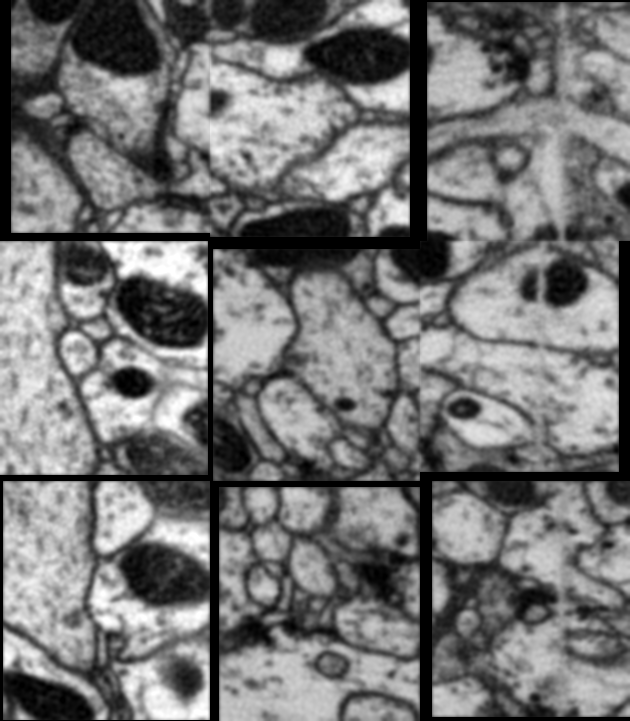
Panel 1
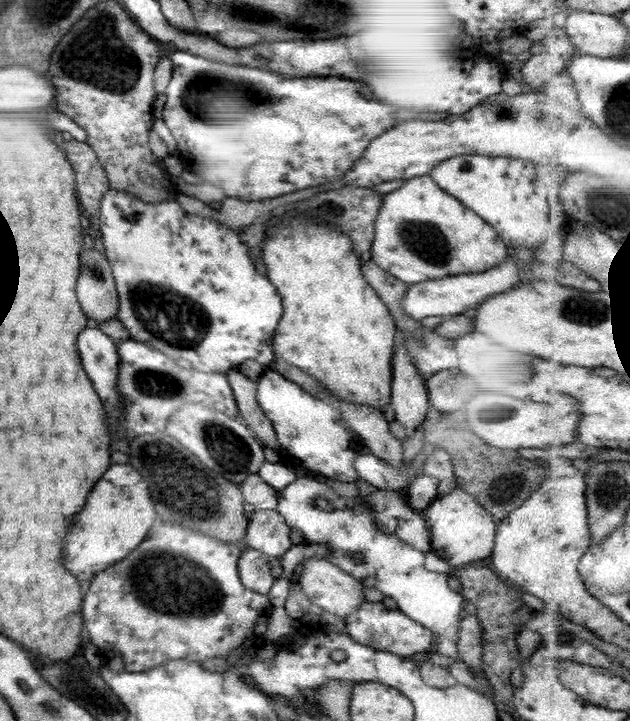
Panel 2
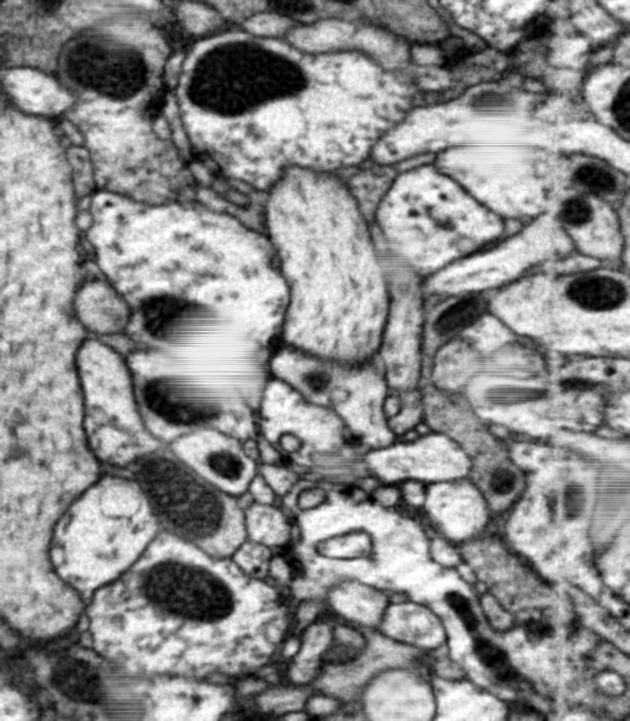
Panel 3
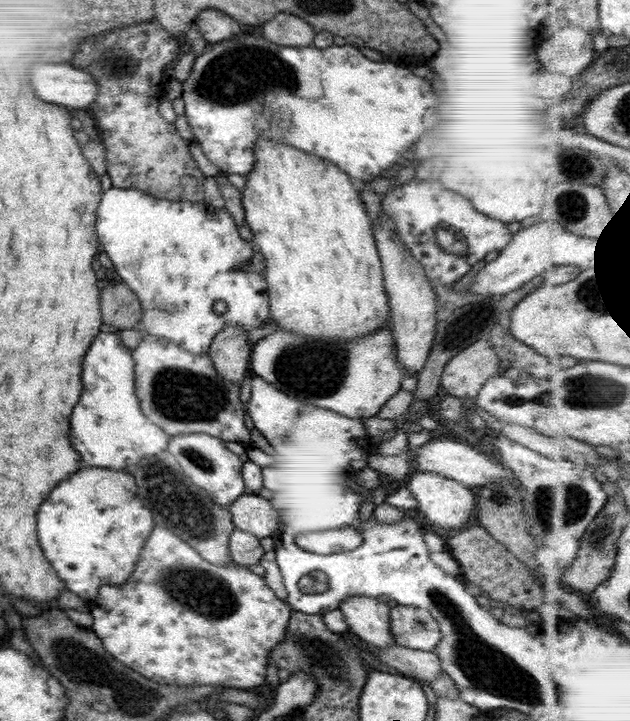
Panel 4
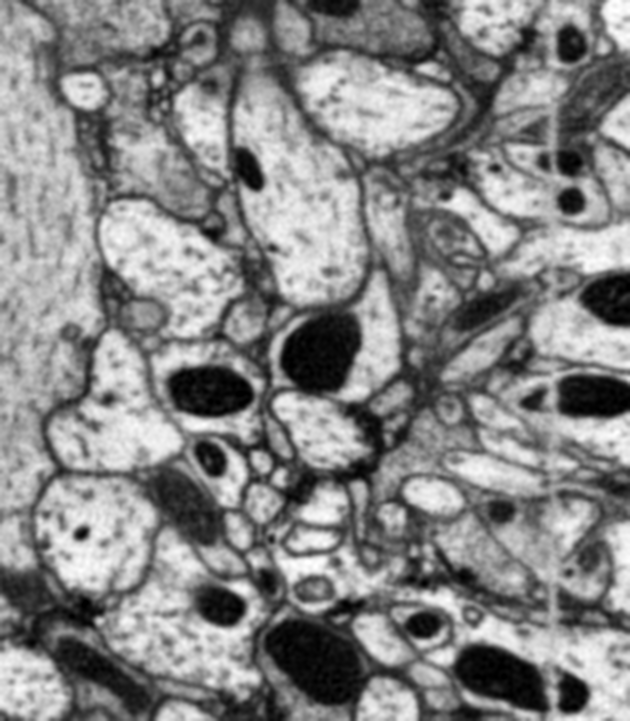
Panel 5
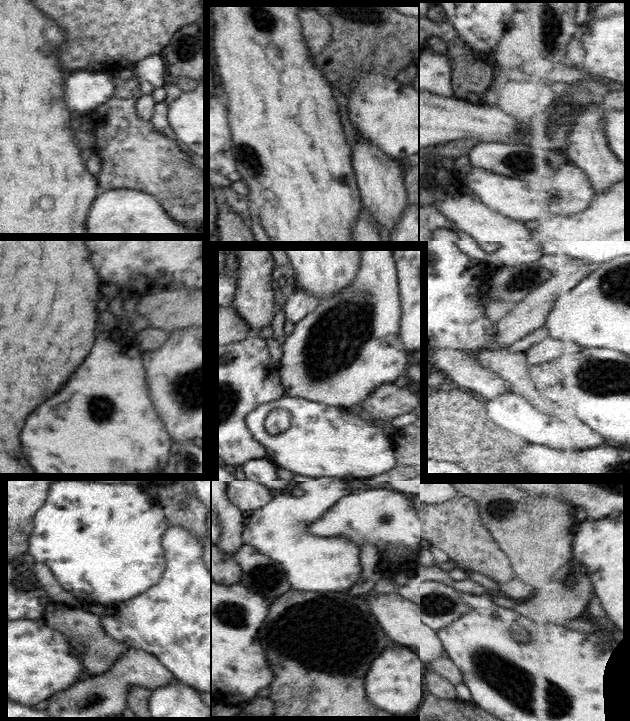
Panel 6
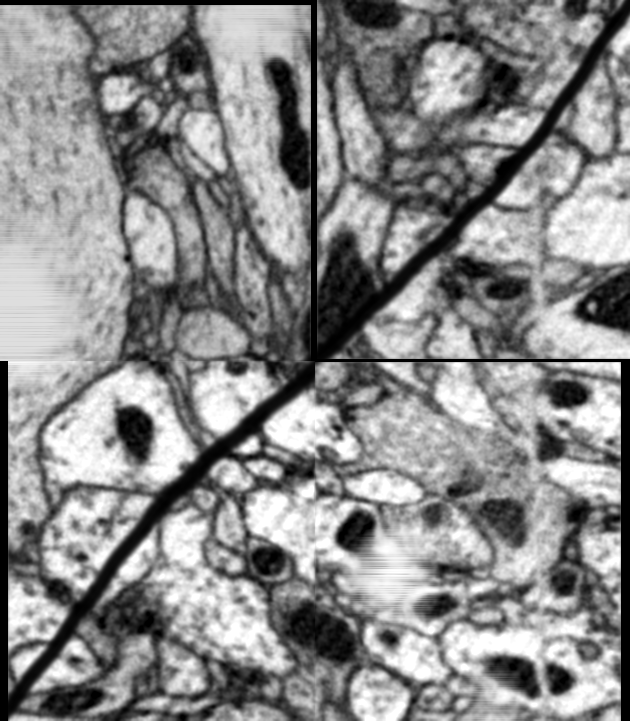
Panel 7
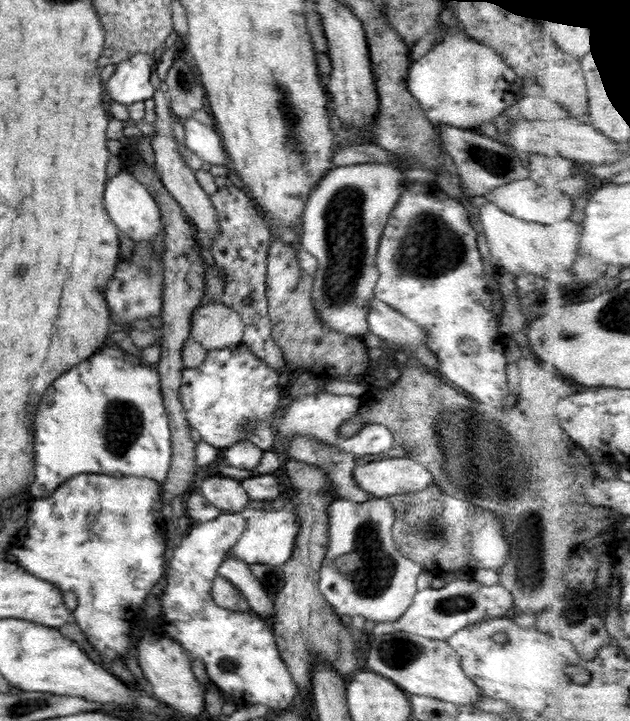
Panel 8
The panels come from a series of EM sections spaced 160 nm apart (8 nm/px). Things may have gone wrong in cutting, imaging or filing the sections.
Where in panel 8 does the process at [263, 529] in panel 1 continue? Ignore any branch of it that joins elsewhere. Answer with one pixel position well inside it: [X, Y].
[224, 494]

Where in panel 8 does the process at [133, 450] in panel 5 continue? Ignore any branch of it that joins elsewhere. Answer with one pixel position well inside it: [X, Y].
[113, 415]

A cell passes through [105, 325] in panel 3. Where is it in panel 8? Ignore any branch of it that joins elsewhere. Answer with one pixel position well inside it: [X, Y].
[213, 327]

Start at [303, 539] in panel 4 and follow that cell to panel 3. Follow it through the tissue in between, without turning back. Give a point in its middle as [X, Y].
[353, 546]

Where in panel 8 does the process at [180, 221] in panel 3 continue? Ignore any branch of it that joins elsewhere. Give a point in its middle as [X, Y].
[131, 208]

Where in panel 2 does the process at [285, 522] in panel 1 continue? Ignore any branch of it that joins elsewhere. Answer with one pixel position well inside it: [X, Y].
[391, 567]

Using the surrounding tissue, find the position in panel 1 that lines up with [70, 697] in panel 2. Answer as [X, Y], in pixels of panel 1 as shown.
[82, 685]

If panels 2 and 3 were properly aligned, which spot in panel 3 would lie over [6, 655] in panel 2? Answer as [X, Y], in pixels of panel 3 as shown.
[8, 659]

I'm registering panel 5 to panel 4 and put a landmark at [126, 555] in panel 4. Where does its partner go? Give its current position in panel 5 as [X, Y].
[126, 554]

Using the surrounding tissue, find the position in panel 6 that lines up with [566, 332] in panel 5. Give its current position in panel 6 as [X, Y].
[579, 315]

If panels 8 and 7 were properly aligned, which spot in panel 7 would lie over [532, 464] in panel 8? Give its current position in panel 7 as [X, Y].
[519, 457]

